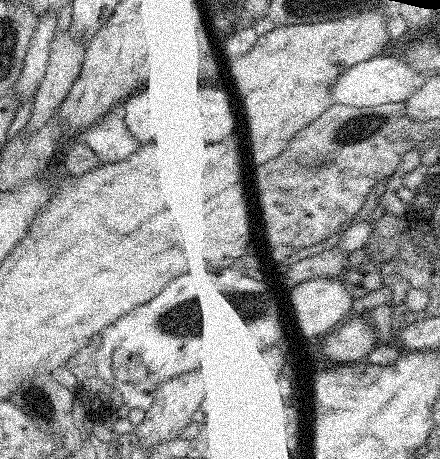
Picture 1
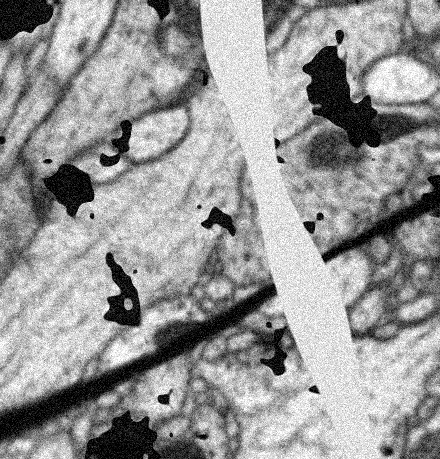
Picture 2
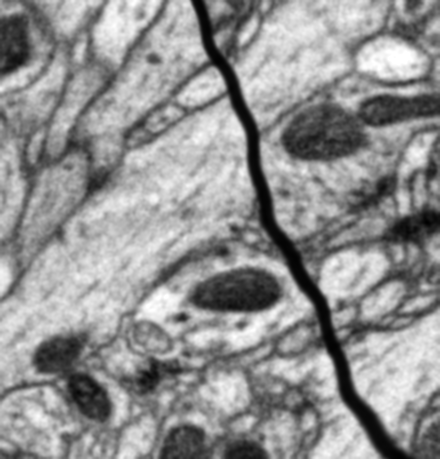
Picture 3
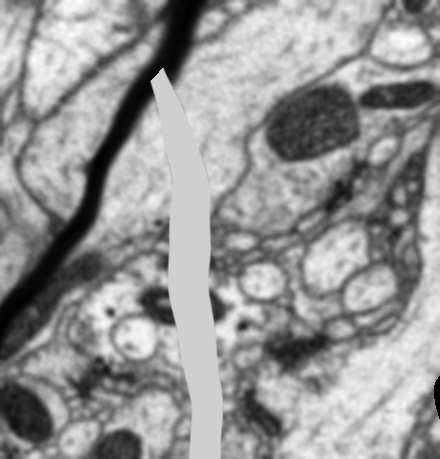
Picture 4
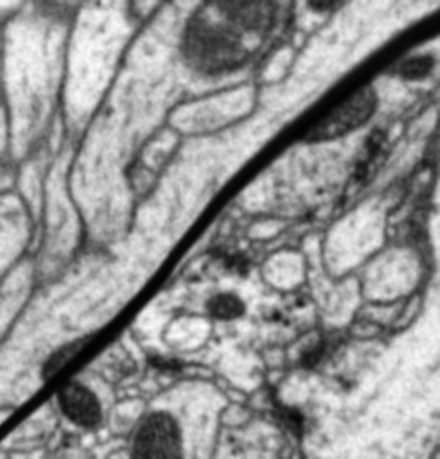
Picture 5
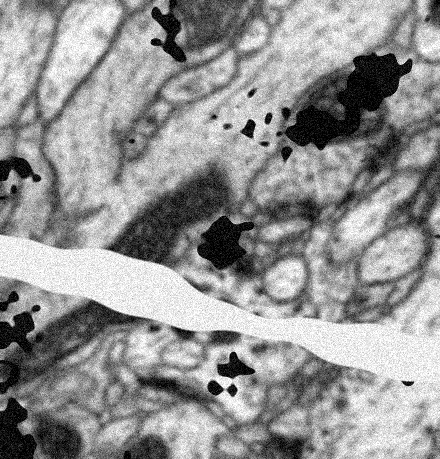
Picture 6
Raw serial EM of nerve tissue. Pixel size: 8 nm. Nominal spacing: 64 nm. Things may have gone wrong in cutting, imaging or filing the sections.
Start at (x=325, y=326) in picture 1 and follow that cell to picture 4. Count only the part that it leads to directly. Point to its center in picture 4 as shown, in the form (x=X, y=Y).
(x=344, y=252)

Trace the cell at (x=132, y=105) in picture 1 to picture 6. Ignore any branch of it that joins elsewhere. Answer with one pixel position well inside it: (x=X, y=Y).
(x=198, y=84)

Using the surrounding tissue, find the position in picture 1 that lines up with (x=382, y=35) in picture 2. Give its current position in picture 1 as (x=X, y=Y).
(x=366, y=42)

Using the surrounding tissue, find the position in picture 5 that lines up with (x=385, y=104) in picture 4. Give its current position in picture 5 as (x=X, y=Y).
(x=401, y=76)

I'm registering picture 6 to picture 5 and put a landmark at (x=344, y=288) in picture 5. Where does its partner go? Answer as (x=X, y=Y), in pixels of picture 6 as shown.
(x=340, y=282)

